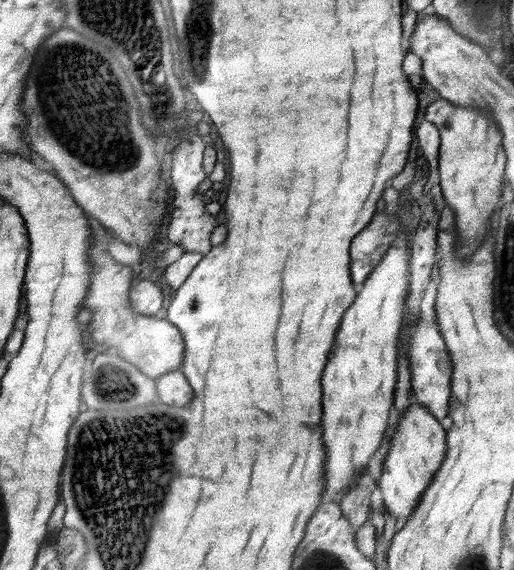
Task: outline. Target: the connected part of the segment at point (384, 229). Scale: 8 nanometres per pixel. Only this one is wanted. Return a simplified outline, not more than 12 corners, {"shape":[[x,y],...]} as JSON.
{"shape":[[374,214],[350,244],[360,287],[398,234],[398,215]]}

